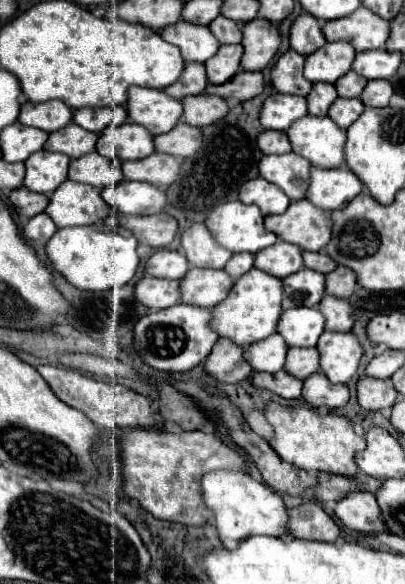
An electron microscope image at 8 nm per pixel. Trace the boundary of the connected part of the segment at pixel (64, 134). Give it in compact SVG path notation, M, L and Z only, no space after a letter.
M69 123L67 127L49 135L45 149L59 151L59 153L69 155L71 159L77 159L85 153L93 153L97 139L99 139L97 133L85 131L83 127L77 127L77 123Z

